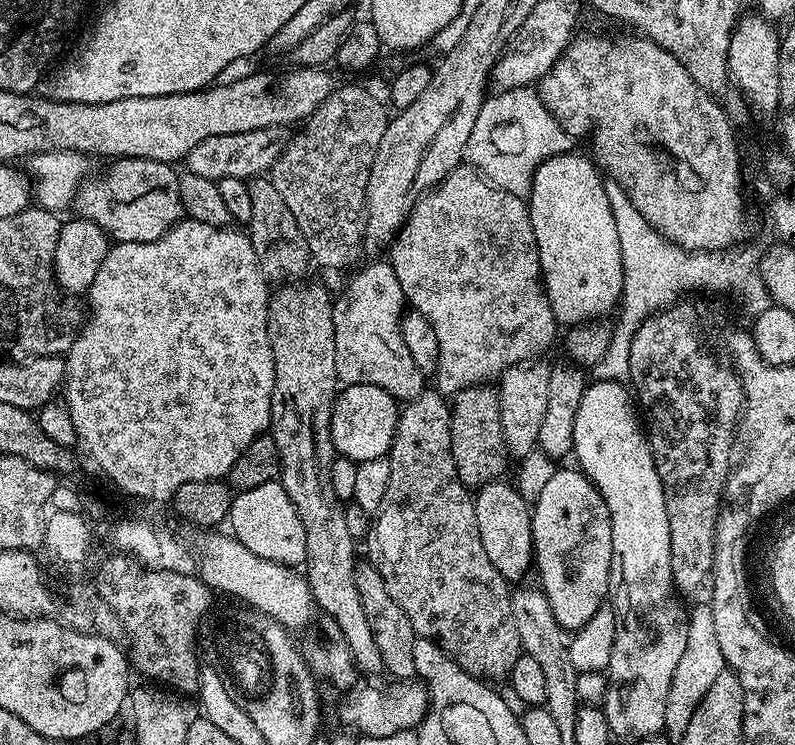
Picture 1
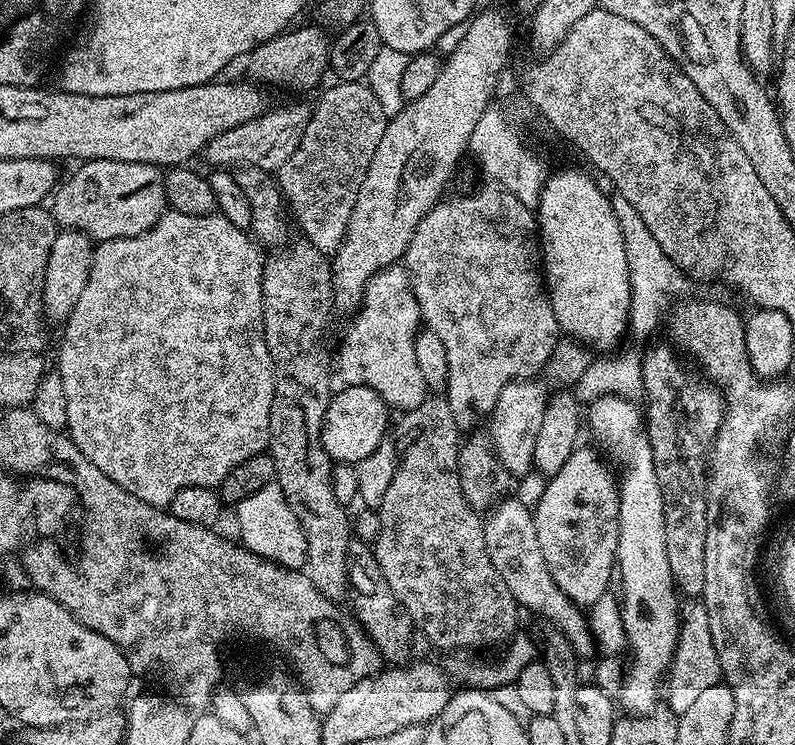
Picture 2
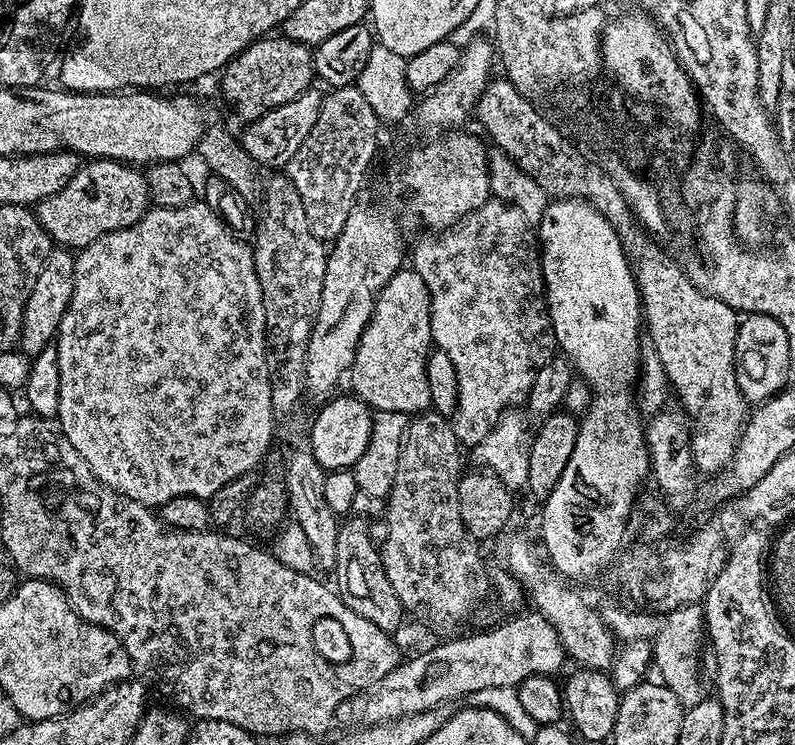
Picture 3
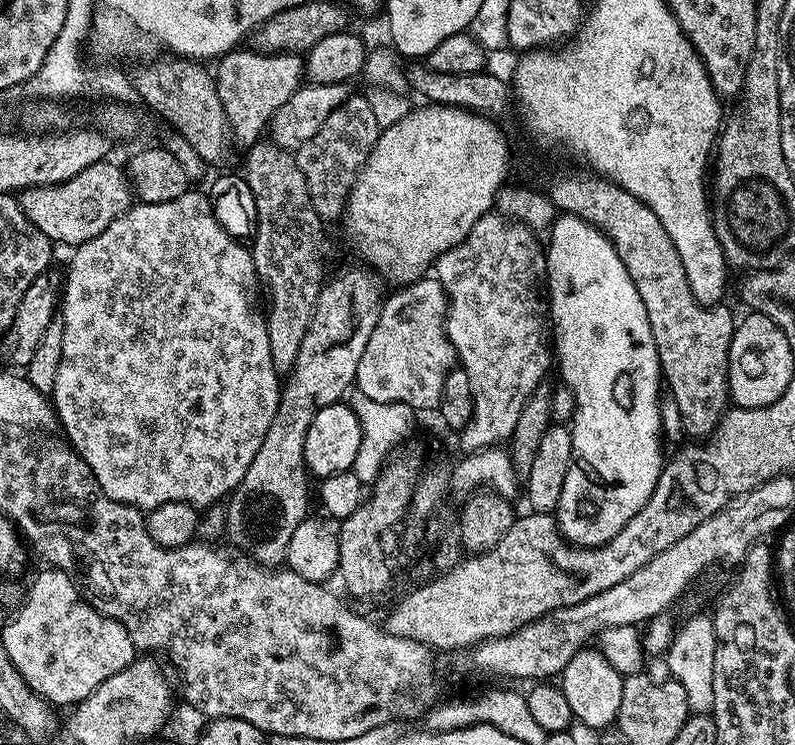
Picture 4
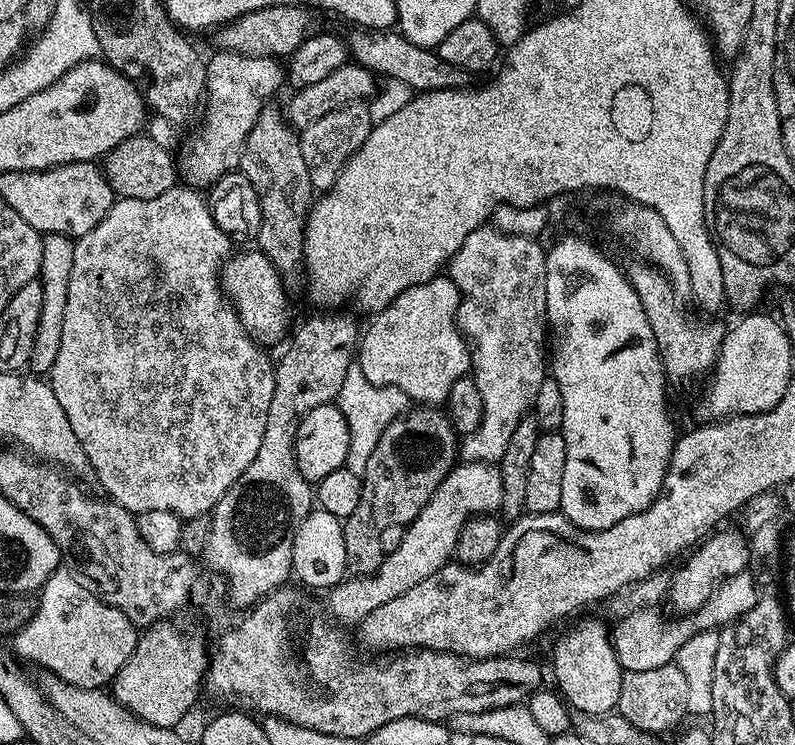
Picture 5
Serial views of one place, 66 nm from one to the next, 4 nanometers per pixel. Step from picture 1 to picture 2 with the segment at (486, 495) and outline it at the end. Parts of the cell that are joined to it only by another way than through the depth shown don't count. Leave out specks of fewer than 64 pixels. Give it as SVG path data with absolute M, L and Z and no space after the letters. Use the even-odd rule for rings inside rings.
M505 498L487 513L484 520L484 549L490 554L490 562L494 562L494 570L502 574L502 582L510 590L521 609L529 608L549 620L551 627L560 632L571 646L572 652L581 661L588 660L597 651L596 641L588 628L588 617L577 605L573 604L554 582L550 570L546 566L546 558L542 558L542 546L538 546L538 530L533 509L522 506L514 498Z

